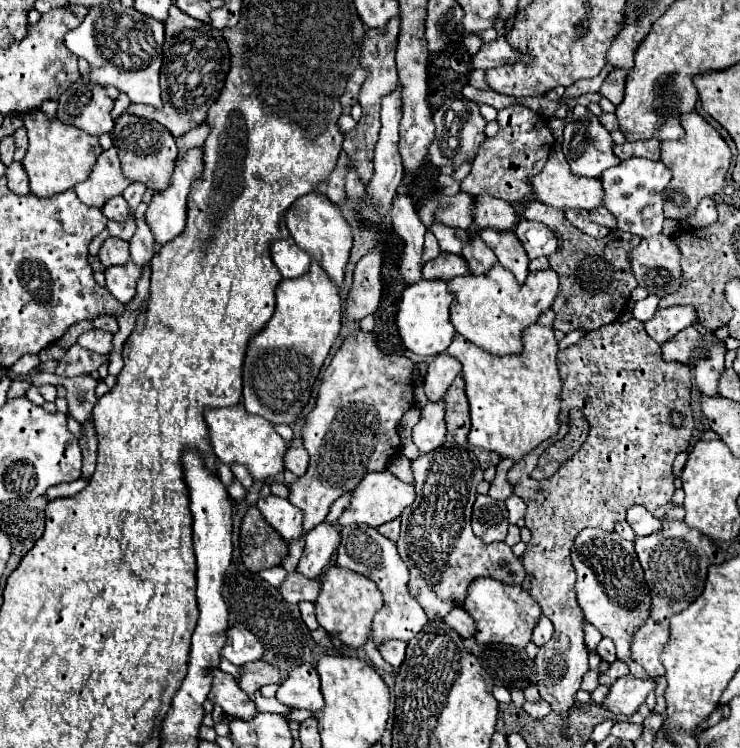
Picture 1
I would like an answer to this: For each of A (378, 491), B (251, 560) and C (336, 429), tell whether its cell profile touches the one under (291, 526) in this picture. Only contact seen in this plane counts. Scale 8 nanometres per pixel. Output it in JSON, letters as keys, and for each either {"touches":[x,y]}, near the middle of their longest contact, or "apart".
{"A":"apart","B":{"touches":[270,524]},"C":{"touches":[300,513]}}

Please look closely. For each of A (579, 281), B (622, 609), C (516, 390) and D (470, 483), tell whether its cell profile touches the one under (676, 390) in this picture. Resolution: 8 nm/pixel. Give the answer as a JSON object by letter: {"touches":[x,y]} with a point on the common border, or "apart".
{"A":{"touches":[601,326]},"B":{"touches":[575,569]},"C":{"touches":[560,389]},"D":{"touches":[522,565]}}

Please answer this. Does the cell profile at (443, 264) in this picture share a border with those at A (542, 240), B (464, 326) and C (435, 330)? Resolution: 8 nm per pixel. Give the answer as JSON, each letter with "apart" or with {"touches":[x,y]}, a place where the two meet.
{"A":"apart","B":{"touches":[458,276]},"C":{"touches":[434,280]}}

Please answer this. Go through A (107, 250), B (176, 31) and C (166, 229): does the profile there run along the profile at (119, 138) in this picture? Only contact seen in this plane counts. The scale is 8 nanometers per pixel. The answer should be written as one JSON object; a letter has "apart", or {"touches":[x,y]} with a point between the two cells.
{"A":"apart","B":{"touches":[153,120]},"C":{"touches":[171,174]}}

